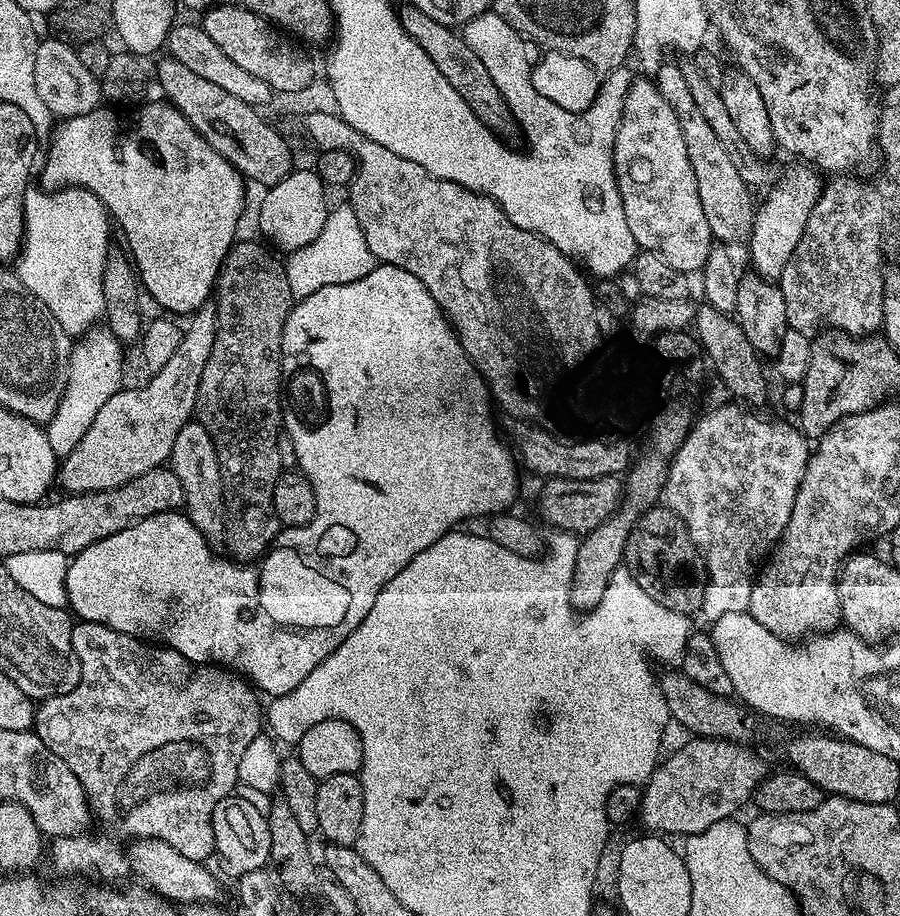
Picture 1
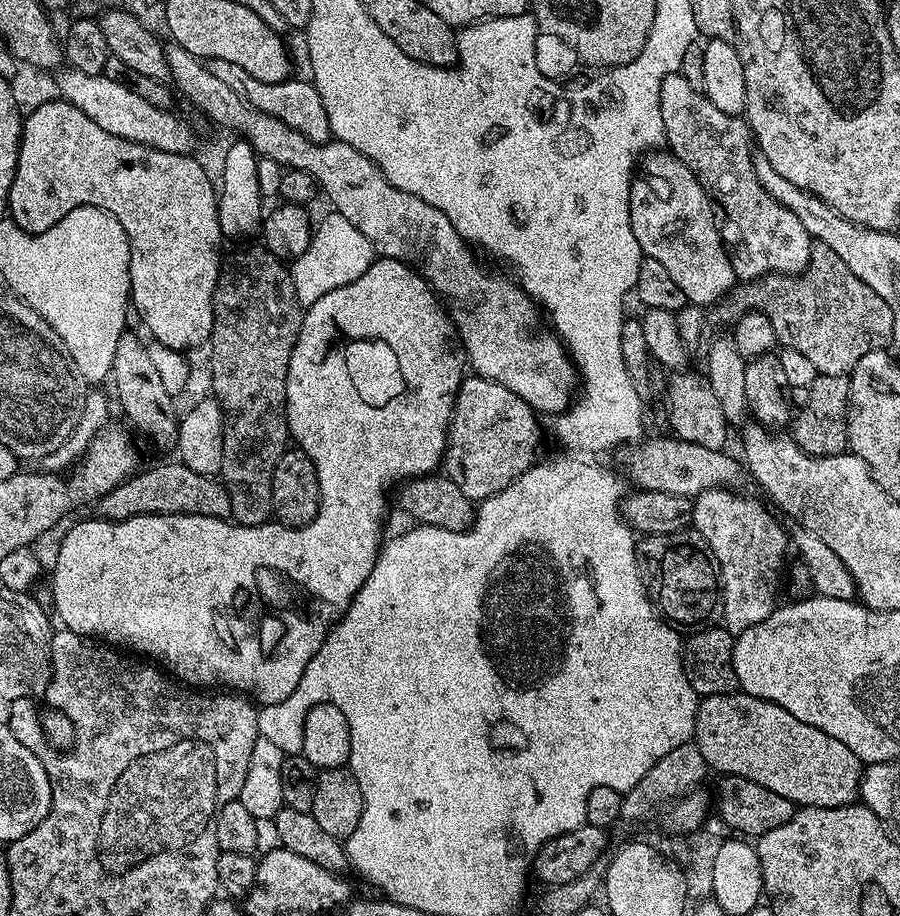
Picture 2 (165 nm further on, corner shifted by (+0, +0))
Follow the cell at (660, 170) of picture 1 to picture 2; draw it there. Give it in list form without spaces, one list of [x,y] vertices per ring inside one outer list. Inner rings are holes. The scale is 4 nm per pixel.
[[[653,150],[639,161],[630,186],[630,226],[644,256],[654,258],[674,277],[688,304],[716,304],[737,283],[729,249],[720,241],[716,216],[698,178],[667,150]]]

